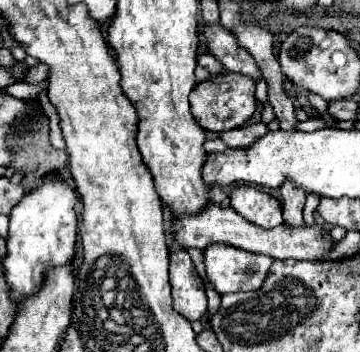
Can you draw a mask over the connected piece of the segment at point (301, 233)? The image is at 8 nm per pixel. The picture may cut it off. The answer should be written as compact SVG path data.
M210 204L208 208L204 208L204 212L196 214L196 216L186 216L182 220L176 220L172 224L172 232L176 236L176 240L182 244L182 248L200 248L204 250L210 244L222 242L222 244L230 244L234 248L242 248L246 252L254 252L254 254L266 254L274 260L286 260L286 258L294 258L294 260L324 260L328 258L328 254L334 248L334 240L330 236L330 232L326 228L322 228L320 224L302 224L302 226L286 226L280 224L272 230L260 228L248 220L244 220L240 214L236 214L232 208L220 208L218 204Z

